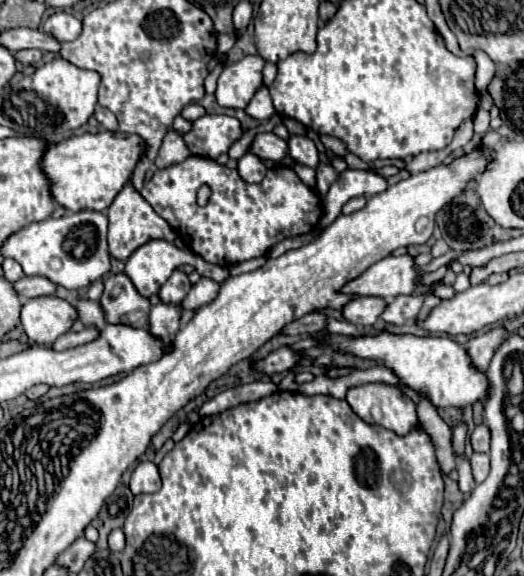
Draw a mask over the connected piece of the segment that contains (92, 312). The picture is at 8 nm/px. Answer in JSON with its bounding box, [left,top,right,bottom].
[72,298,106,330]

